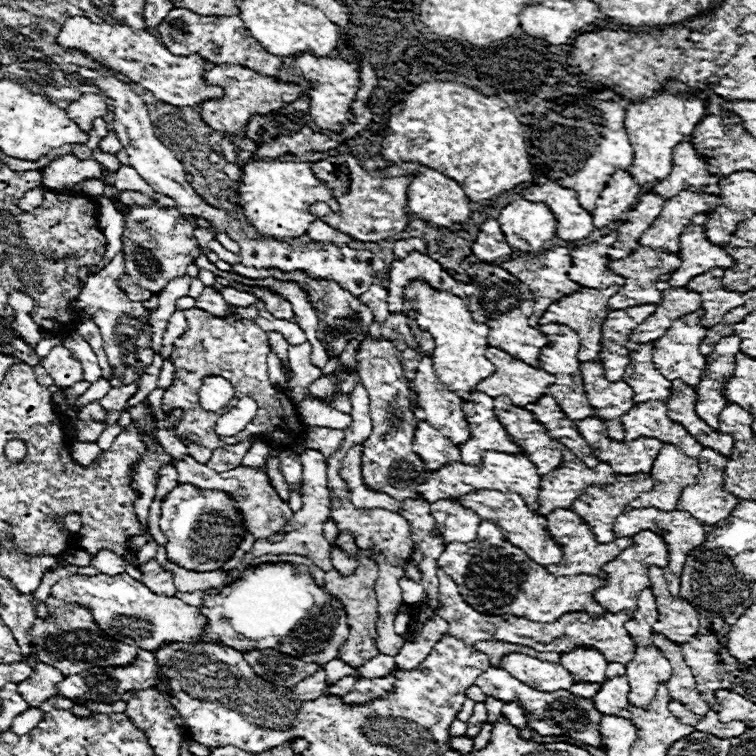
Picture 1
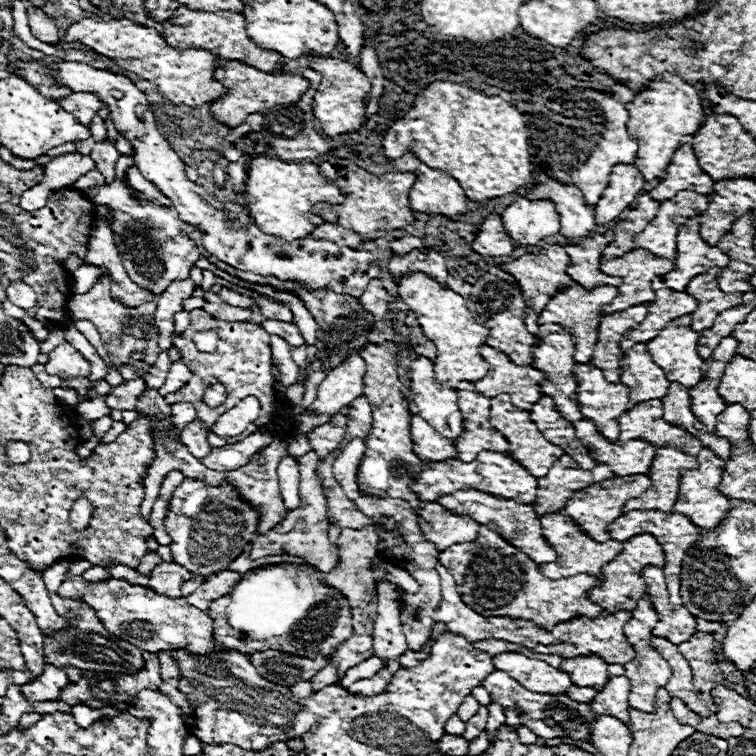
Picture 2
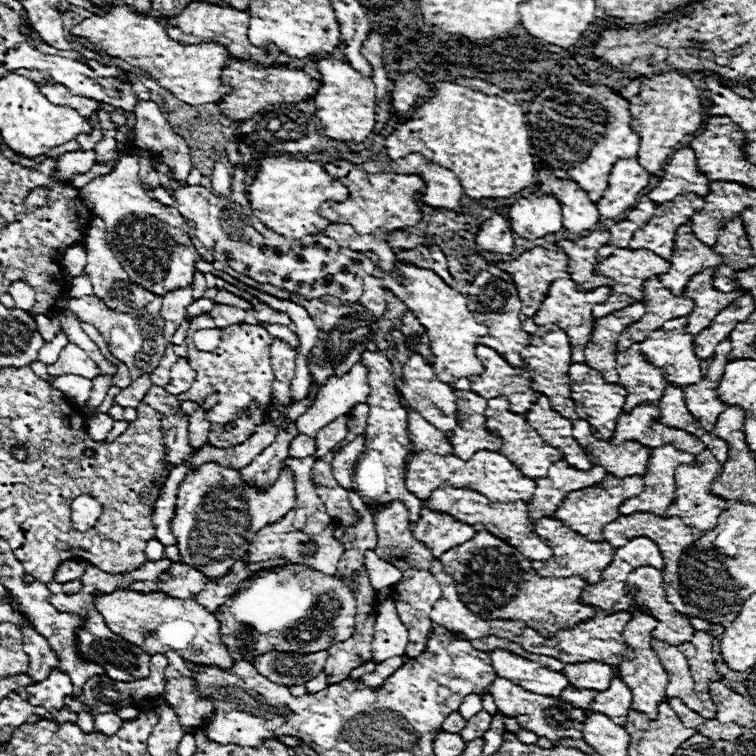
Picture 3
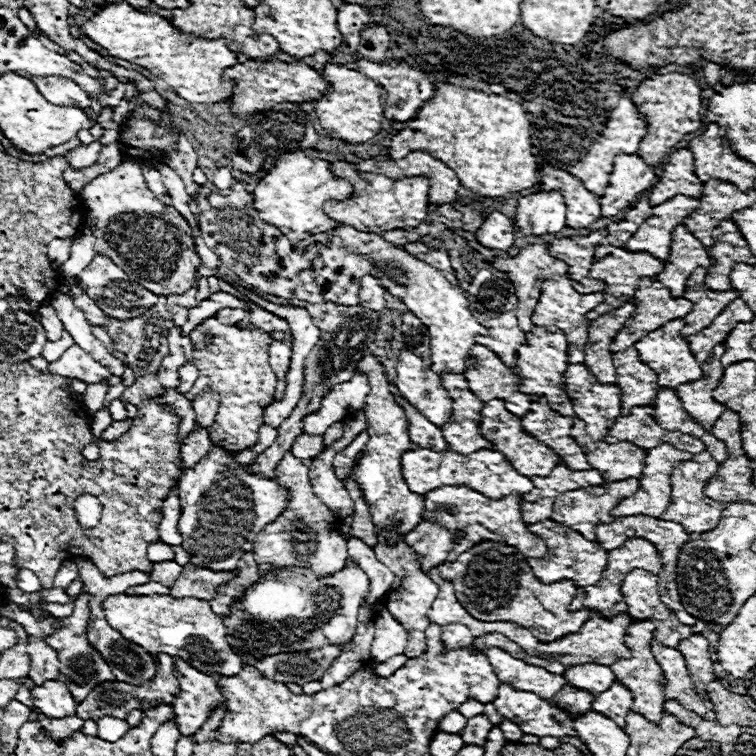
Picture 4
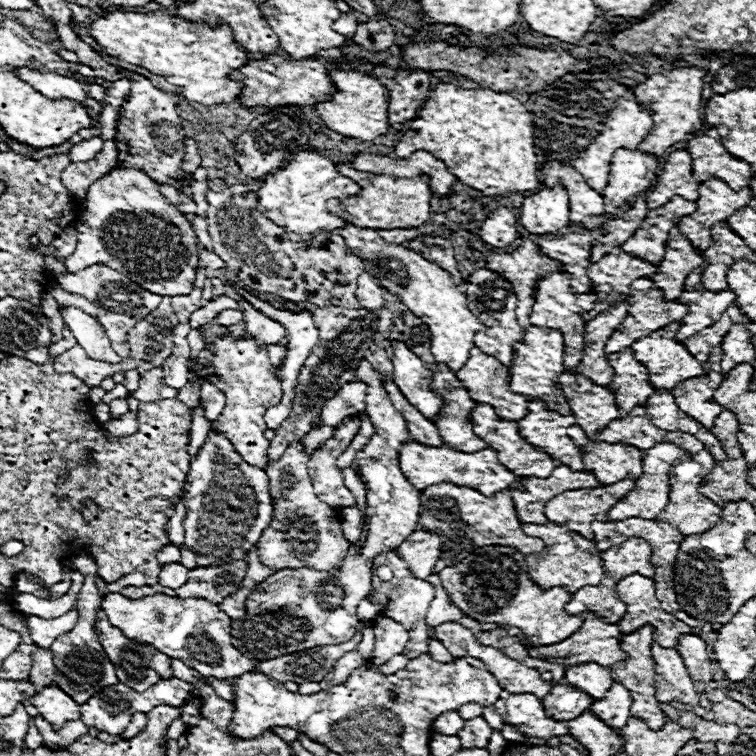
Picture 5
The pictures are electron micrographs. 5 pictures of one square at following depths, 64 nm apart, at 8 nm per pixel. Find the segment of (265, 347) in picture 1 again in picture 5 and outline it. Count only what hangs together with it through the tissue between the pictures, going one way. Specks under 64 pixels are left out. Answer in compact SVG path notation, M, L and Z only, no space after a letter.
M212 322L202 328L212 352L210 374L220 376L218 386L226 394L226 408L222 410L216 424L212 424L212 428L218 428L220 432L224 432L226 438L234 444L236 452L248 464L263 469L267 465L267 450L270 445L270 441L264 436L264 432L268 430L264 422L264 412L270 406L280 404L282 400L282 388L276 378L276 370L268 358L266 348L256 346L252 338L232 340L226 336L228 328L212 324Z

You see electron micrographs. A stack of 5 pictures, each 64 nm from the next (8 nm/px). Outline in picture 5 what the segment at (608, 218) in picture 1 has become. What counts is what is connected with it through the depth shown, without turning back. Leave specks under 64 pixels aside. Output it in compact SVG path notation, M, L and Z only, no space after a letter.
M624 148L612 156L612 172L608 188L604 188L604 200L608 206L622 206L630 196L648 190L656 180L658 158L644 154L638 148Z

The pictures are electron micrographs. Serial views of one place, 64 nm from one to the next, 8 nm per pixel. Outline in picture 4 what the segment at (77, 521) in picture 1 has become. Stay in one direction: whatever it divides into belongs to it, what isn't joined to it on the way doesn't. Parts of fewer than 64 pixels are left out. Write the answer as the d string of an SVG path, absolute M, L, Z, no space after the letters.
M84 494L84 496L80 496L80 498L74 502L74 510L76 510L76 516L78 516L80 526L92 528L92 526L96 526L98 520L100 520L102 504L98 502L98 498L94 498L94 496L90 496L90 494Z

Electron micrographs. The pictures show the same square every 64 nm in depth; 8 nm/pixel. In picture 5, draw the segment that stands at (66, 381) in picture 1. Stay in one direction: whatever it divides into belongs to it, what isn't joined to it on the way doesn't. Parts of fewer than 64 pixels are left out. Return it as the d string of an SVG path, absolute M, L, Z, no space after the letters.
M78 344L66 352L62 352L56 362L54 362L54 370L60 374L72 372L76 374L80 380L84 380L90 386L98 386L104 378L112 376L118 370L134 370L136 362L132 358L124 358L120 364L106 364L100 360L90 358L84 348L80 348Z

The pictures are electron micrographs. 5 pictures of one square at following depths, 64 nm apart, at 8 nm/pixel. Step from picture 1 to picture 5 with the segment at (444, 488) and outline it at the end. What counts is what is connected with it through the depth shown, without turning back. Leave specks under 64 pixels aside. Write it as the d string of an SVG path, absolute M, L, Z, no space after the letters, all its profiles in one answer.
M408 440L408 444L404 444L404 448L400 448L400 468L402 468L404 476L408 476L410 484L420 492L432 484L450 482L456 486L476 488L484 496L492 496L500 490L508 490L512 484L522 480L522 478L516 478L510 470L506 470L498 462L496 450L492 450L492 448L484 448L480 452L466 454L466 452L452 450L446 444L444 446L426 446L426 444L420 444L414 440Z

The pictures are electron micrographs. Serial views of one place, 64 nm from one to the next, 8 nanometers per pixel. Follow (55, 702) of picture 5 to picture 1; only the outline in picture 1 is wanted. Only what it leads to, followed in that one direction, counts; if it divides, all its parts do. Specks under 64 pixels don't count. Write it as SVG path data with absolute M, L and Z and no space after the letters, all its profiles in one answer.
M38 662L38 666L34 668L34 674L18 684L18 692L24 696L24 700L34 706L40 704L52 696L56 696L56 684L64 680L64 674L48 664Z

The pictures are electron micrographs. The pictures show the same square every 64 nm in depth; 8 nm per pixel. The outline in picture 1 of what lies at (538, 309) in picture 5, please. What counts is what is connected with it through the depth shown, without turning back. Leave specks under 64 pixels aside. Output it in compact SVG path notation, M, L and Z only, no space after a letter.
M608 286L604 290L596 290L596 288L580 288L578 292L572 292L560 300L556 300L554 304L548 306L548 310L540 316L540 324L564 324L568 328L572 328L578 338L580 338L580 352L578 352L578 360L580 362L588 362L588 360L598 360L600 354L600 340L602 340L602 322L608 316L608 300L620 292L620 286Z

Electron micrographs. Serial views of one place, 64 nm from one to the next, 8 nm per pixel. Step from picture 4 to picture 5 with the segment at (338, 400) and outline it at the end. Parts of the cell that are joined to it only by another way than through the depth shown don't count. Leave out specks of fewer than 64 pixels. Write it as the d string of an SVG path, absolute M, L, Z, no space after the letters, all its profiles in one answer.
M348 382L344 384L332 400L322 410L322 424L336 426L346 416L356 416L366 410L366 384L364 382Z

